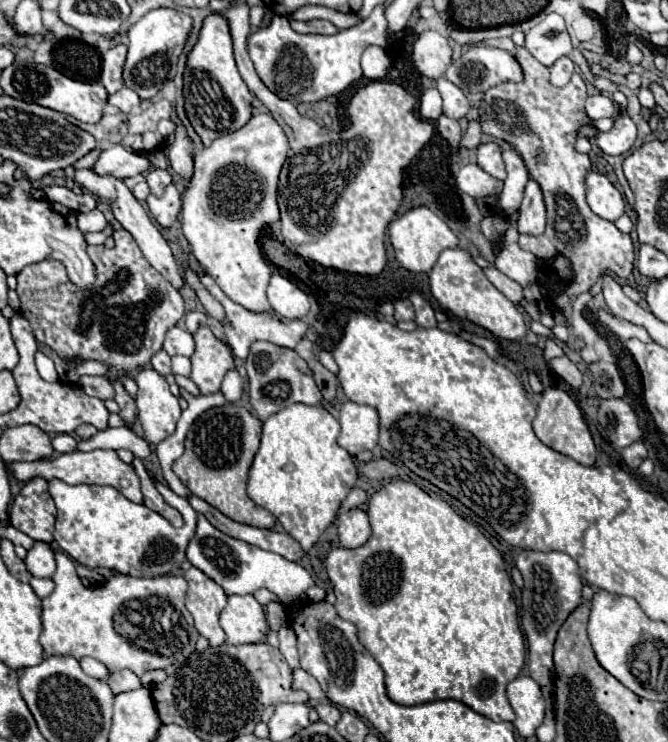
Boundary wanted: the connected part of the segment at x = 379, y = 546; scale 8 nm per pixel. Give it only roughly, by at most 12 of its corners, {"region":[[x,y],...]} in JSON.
{"region":[[395,479],[333,549],[337,613],[399,705],[515,721],[501,553]]}

